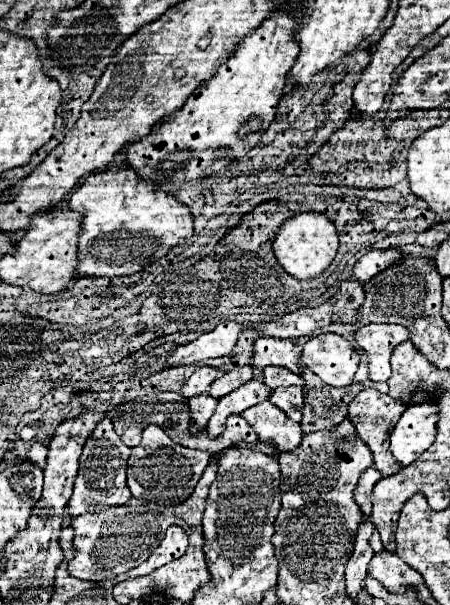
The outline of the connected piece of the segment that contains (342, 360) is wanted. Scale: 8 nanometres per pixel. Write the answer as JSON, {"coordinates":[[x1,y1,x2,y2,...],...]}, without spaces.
{"coordinates":[[322,333,308,339,302,351,304,365,332,387,346,387,352,383,358,359,356,347,334,333]]}

